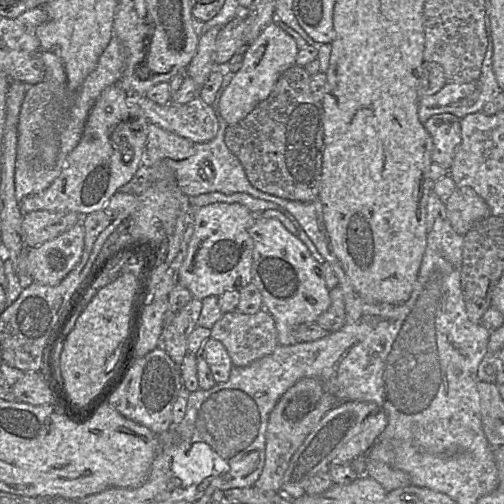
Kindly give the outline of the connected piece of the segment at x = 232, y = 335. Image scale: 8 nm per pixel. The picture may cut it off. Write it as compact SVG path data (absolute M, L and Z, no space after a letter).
M264 308L255 314L243 314L237 309L226 312L214 323L210 331L210 337L224 345L232 364L238 367L248 366L252 362L271 354L279 344L274 319Z

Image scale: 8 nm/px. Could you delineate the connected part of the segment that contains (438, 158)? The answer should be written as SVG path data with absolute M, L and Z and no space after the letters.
M441 113L431 116L423 124L433 139L432 161L449 169L461 142L461 119Z

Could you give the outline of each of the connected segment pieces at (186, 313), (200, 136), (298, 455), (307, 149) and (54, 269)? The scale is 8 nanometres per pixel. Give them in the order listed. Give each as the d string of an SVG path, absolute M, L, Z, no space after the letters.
M192 299L173 317L166 325L166 313L164 315L163 330L160 335L160 346L176 365L180 365L184 356L188 353L188 336L197 326L197 320L202 308L202 301Z
M132 95L131 102L135 102L143 111L148 121L152 124L173 132L193 143L208 142L215 137L219 129L217 116L211 104L205 103L199 96L186 103L170 102L159 105L146 96Z
M349 401L338 404L313 428L291 458L281 492L291 500L303 496L311 478L318 473L329 472L333 465L351 464L356 457L366 455L387 424L386 412L374 402Z
M290 67L265 100L240 122L227 126L224 137L255 188L300 202L318 198L324 151L322 101L313 95L310 80L305 67Z
M76 223L57 237L28 250L28 275L33 282L58 285L79 262L83 247L84 227Z

